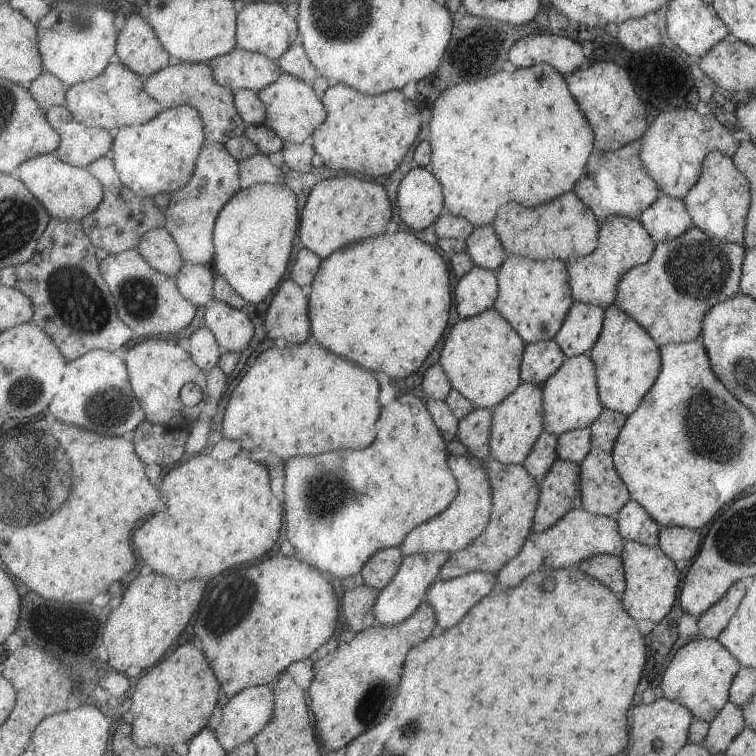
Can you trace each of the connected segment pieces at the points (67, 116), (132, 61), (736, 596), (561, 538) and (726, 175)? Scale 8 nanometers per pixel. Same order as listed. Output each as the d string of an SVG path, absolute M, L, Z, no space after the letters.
M53 105L47 113L49 122L62 138L61 146L55 151L62 161L87 169L93 161L111 155L113 132L84 125L67 107Z
M133 14L120 30L116 59L143 78L167 68L171 53L164 47L150 22Z
M735 581L713 606L700 614L697 618L699 636L706 639L716 639L733 616L745 591L743 582Z
M583 508L573 509L555 527L529 535L521 552L515 558L511 558L497 573L500 580L499 587L519 586L533 571L537 571L542 566L554 569L567 568L575 562L580 563L598 554L619 557L624 550L624 541L614 518L590 513Z
M719 151L708 152L700 167L698 179L682 198L692 225L710 237L741 245L750 203L748 180L735 168L731 157Z

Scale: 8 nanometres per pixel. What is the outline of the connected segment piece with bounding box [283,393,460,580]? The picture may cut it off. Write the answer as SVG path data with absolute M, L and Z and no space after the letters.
M403 394L382 408L377 421L379 436L365 450L341 449L315 456L293 457L286 462L286 537L302 554L301 560L342 580L361 574L368 560L380 550L401 547L408 534L440 515L457 498L460 484L450 467L450 453L427 402Z

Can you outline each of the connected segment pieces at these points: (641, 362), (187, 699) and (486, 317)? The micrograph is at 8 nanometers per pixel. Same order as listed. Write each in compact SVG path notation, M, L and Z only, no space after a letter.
M609 305L604 308L603 330L587 354L595 366L597 388L604 408L623 413L626 417L635 412L659 374L661 361L658 344L628 313Z
M186 642L178 646L160 664L135 681L130 712L134 716L135 742L142 747L169 749L173 744L189 742L209 726L209 718L218 716L219 684L208 656L195 644Z
M495 307L473 318L459 319L446 337L439 362L451 379L455 389L469 397L477 407L495 408L522 385L522 362L527 343L516 328Z

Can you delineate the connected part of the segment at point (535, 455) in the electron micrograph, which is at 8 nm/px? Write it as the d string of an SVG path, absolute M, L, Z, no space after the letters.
M545 431L536 442L532 454L529 455L528 459L524 462L528 471L536 477L536 480L540 483L543 482L543 479L549 474L549 471L552 470L556 460L559 459L559 440L558 435Z

